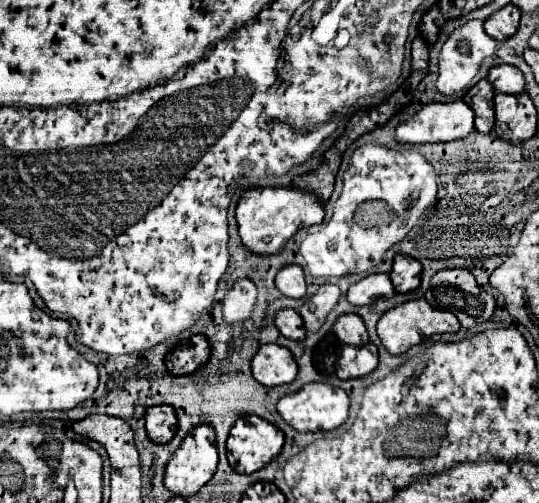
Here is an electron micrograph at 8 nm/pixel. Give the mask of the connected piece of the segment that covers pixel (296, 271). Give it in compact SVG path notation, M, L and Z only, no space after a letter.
M285 265L279 269L279 273L275 275L275 285L277 289L291 297L291 299L299 299L305 295L305 279L303 279L303 269L299 265Z

